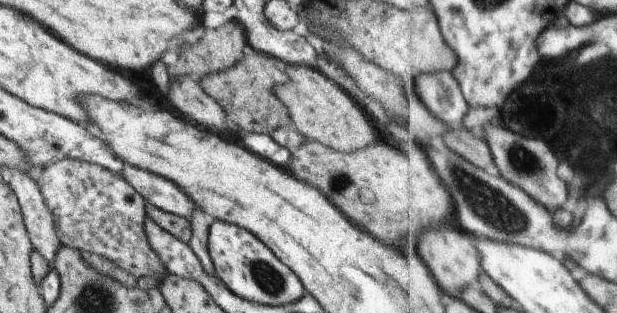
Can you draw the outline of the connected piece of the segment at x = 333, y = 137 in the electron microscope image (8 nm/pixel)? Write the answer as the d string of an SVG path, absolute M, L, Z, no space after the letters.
M285 64L285 83L273 87L273 95L285 106L293 127L304 138L315 140L339 152L357 151L367 143L377 142L376 130L368 116L333 80L317 69Z

